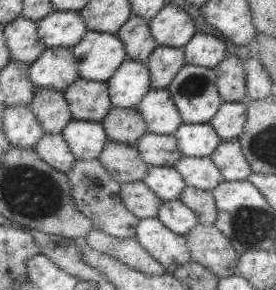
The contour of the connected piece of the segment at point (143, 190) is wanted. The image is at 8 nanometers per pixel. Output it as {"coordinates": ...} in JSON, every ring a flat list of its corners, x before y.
{"coordinates":[[141,181,120,183,120,199,123,206,138,219,157,216,162,200,151,192]]}

